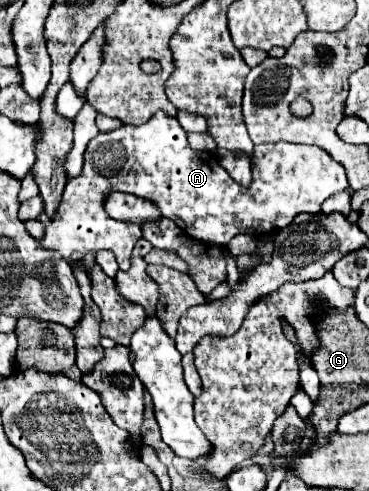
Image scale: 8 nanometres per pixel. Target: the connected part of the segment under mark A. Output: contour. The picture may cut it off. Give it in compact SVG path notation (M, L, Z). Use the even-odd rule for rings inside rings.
M157 112L151 116L149 122L141 126L127 126L121 124L119 128L99 134L93 138L85 150L85 164L83 172L79 178L69 180L63 192L63 200L59 202L55 220L49 220L45 224L45 236L41 244L47 250L59 252L59 256L65 256L65 260L73 260L73 256L83 256L89 250L111 250L117 258L117 264L121 270L129 268L131 260L131 250L136 241L142 237L140 225L136 223L123 223L107 216L103 202L105 196L113 190L119 192L131 192L135 196L141 196L145 200L151 200L157 204L164 217L175 220L183 232L193 236L195 240L203 240L209 244L227 244L235 234L265 234L265 232L275 232L293 222L293 218L301 212L305 214L319 214L321 204L333 196L335 192L347 190L347 176L343 172L343 166L333 160L327 152L315 148L315 146L305 146L305 144L287 144L287 142L277 142L277 144L259 144L253 150L253 182L249 190L241 188L229 174L221 168L219 160L215 154L209 152L197 152L191 150L187 144L187 134L179 126L177 118L167 116L165 112ZM101 172L113 172L111 176L103 176Z

